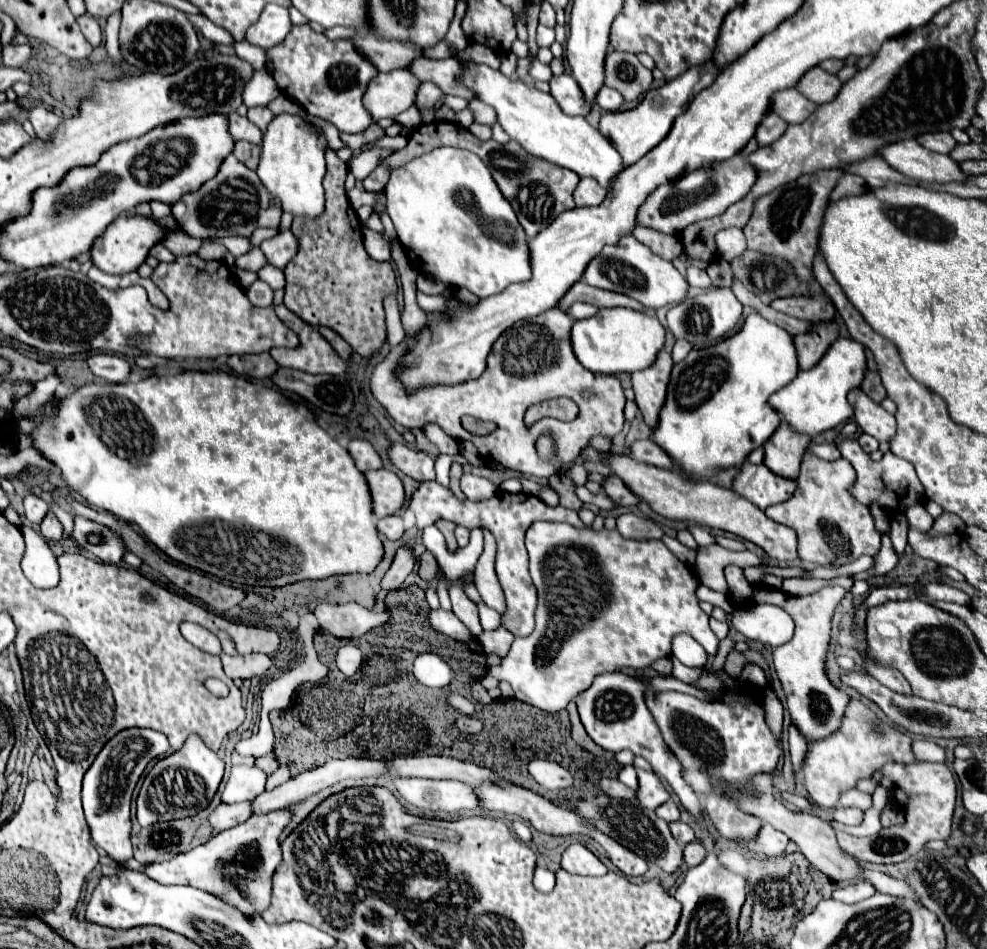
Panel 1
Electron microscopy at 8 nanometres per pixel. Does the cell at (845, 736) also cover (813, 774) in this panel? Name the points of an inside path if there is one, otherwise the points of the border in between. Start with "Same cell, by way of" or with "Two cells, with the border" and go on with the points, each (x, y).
Same cell, by way of (825, 754)

